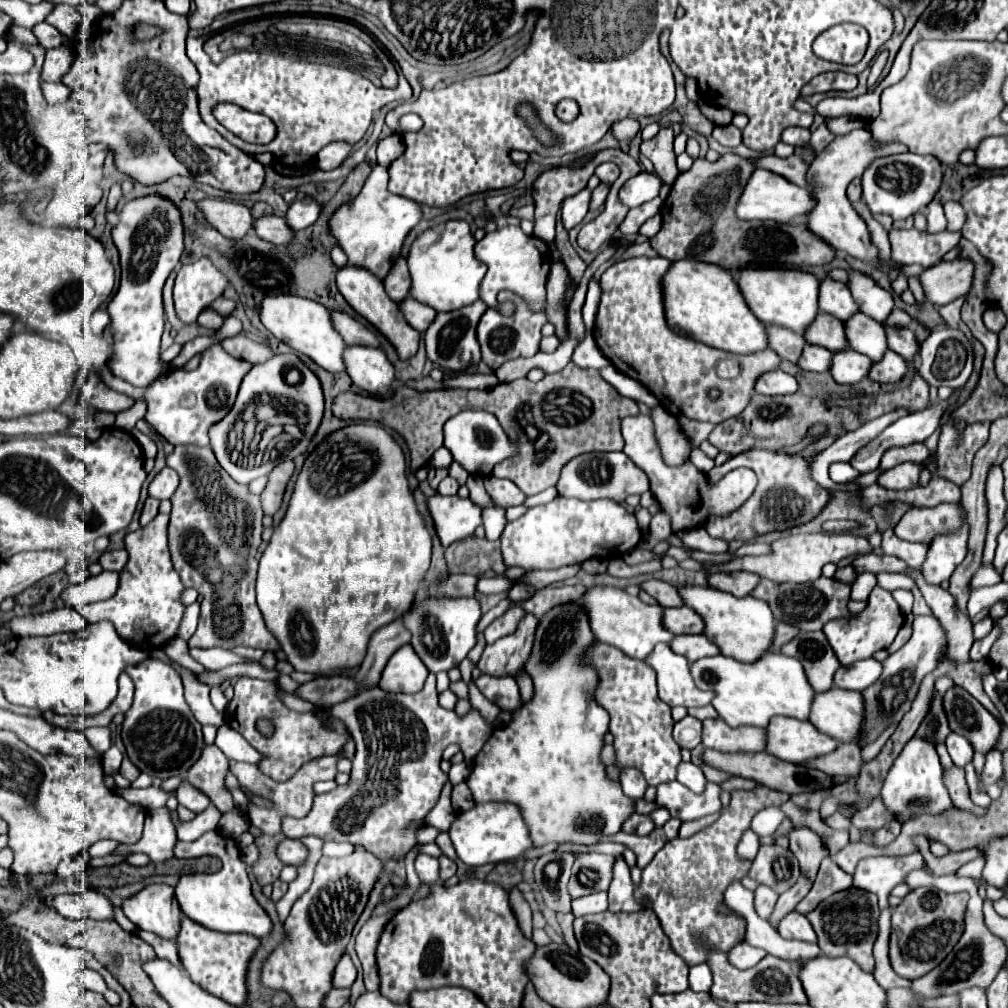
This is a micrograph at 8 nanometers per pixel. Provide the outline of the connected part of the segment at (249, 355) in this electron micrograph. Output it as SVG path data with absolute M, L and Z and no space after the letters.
M237 334L233 338L225 338L223 342L223 348L235 356L235 358L241 358L241 360L247 360L251 364L257 364L259 360L267 360L267 356L273 356L271 348L265 346L265 344L259 344L255 340L249 340L247 336L243 334Z

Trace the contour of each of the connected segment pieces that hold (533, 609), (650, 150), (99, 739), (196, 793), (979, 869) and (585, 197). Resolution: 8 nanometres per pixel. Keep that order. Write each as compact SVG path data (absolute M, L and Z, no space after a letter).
M583 584L561 586L561 588L547 586L547 588L539 590L533 598L521 602L521 608L523 608L525 612L531 612L531 614L535 614L537 618L541 618L549 608L553 608L553 606L557 606L557 604L563 604L563 602L579 600L585 592L587 592L587 588L585 588Z
M661 126L655 138L643 140L641 154L647 156L653 164L657 174L663 178L665 184L673 184L673 180L679 176L679 170L675 166L675 152L673 152L673 128Z
M87 728L85 734L97 752L109 750L109 746L111 746L111 730L109 728Z
M183 778L181 784L177 786L175 798L177 798L177 802L181 802L181 806L187 806L187 808L193 810L195 814L203 812L203 810L211 804L209 796L207 796L205 792L201 792L199 788L195 788L187 778Z
M971 860L971 862L967 862L967 864L963 864L961 868L959 868L959 876L971 876L971 878L975 878L975 880L979 880L981 884L985 884L985 880L983 880L983 860Z
M585 188L581 192L577 192L575 196L569 196L563 200L563 208L561 208L561 216L563 216L563 224L567 230L571 230L575 224L579 224L587 210L589 210L589 200L591 200L591 190Z

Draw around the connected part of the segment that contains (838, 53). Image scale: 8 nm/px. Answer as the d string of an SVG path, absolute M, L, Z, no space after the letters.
M837 24L823 34L819 34L813 42L813 52L819 58L839 62L839 64L855 64L863 58L867 50L869 34L859 24Z

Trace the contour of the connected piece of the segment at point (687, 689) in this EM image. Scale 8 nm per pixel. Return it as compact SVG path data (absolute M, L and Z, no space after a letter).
M657 644L655 652L645 662L657 672L659 698L671 708L711 704L713 692L703 692L695 686L687 658L677 656L667 644Z

